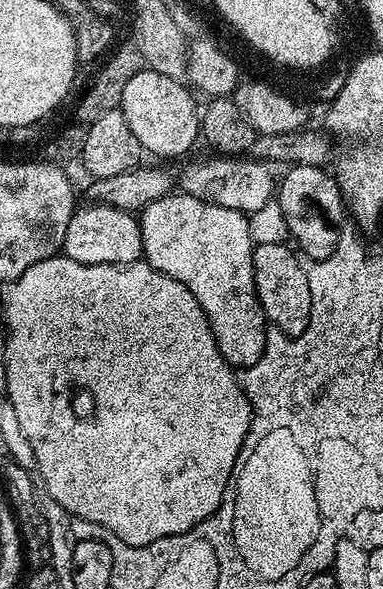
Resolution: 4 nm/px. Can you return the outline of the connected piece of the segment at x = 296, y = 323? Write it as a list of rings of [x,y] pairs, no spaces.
[[[287,242],[258,244],[252,249],[256,296],[264,311],[265,320],[283,335],[301,335],[306,325],[310,325],[310,281],[306,281],[306,267],[303,262],[300,264],[299,258],[301,256]]]

